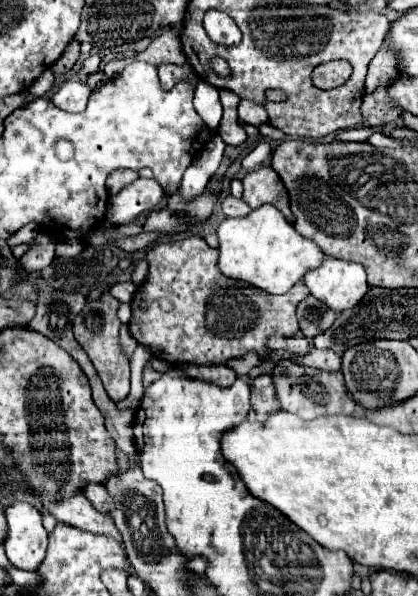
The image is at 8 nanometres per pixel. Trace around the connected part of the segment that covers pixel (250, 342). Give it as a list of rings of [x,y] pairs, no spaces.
[[[190,236],[178,242],[156,244],[146,254],[148,276],[142,286],[138,286],[132,298],[132,318],[130,318],[130,334],[138,344],[148,346],[152,356],[168,362],[170,366],[178,364],[198,364],[212,366],[224,364],[230,358],[238,358],[246,352],[266,352],[266,340],[272,334],[294,336],[298,328],[296,320],[296,304],[304,300],[310,290],[304,282],[292,286],[292,290],[284,296],[272,296],[260,288],[254,288],[246,282],[226,278],[218,270],[218,250],[210,248],[202,236]]]

